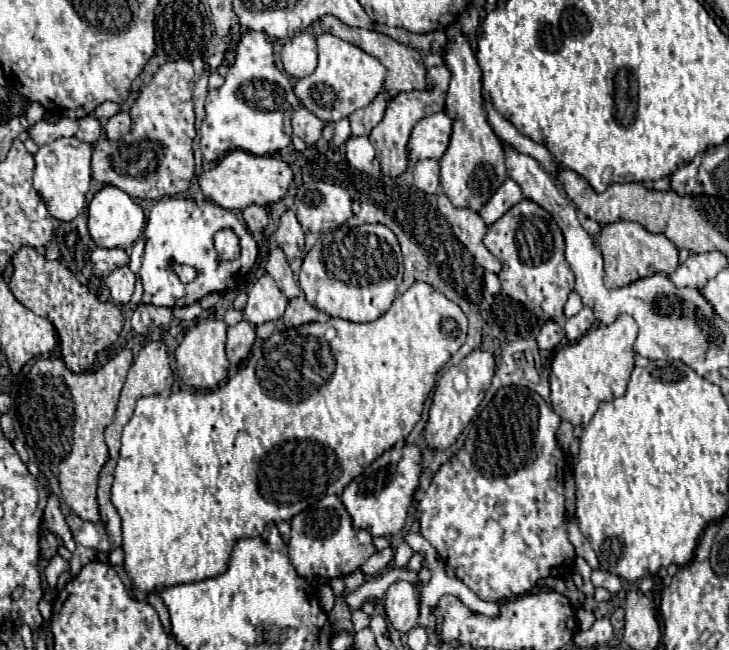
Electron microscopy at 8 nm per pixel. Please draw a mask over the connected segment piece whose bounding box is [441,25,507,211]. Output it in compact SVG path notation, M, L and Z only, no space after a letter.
M455 25L447 29L451 47L447 53L447 67L451 71L451 83L445 101L445 113L453 121L453 133L445 155L441 157L441 187L455 207L469 207L479 211L483 203L499 189L507 179L505 151L501 139L487 125L487 113L483 111L481 97L481 69L463 35L451 35Z

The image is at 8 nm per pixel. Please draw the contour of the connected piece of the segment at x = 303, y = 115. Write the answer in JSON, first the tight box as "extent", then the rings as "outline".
{"extent":[291,107,323,145],"outline":[[[299,107],[293,111],[293,119],[291,119],[291,125],[293,125],[293,135],[301,137],[307,145],[313,145],[319,135],[321,135],[321,129],[323,129],[323,121],[317,119],[311,111],[307,111],[305,107]]]}

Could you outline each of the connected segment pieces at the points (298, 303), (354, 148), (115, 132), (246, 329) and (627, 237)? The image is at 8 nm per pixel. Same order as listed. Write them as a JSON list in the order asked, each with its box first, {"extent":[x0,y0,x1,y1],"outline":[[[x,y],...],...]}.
[{"extent":[282,295,329,328],"outline":[[[299,295],[295,299],[289,301],[287,305],[287,311],[282,317],[282,321],[286,328],[298,327],[299,325],[311,322],[325,322],[329,319],[327,313],[323,313],[321,309],[313,307],[307,303],[305,295]]]},{"extent":[345,135,381,177],"outline":[[[351,135],[345,143],[345,155],[347,155],[347,161],[353,169],[365,171],[373,177],[377,177],[381,173],[375,149],[373,149],[373,145],[369,143],[369,139],[365,135],[361,135],[361,137]]]},{"extent":[105,111,131,141],"outline":[[[119,111],[117,115],[113,115],[105,125],[105,133],[111,141],[121,139],[129,129],[131,129],[131,121],[129,121],[129,113],[125,111]]]},{"extent":[227,321,255,367],"outline":[[[239,321],[227,329],[227,359],[231,367],[237,367],[249,355],[255,341],[255,327],[249,321]]]},{"extent":[597,221,679,289],"outline":[[[617,221],[617,223],[605,225],[599,233],[597,245],[601,247],[603,261],[605,261],[605,285],[611,289],[623,287],[635,279],[653,275],[657,271],[671,275],[679,267],[677,247],[665,235],[649,233],[639,223],[633,223],[633,221]]]}]

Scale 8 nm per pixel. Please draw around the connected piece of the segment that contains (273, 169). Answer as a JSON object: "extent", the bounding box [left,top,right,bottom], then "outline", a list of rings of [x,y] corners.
{"extent":[199,149,293,211],"outline":[[[237,149],[227,153],[227,157],[221,163],[199,175],[199,189],[209,201],[217,203],[223,209],[235,211],[235,209],[245,209],[251,203],[269,205],[283,199],[291,179],[293,179],[293,171],[285,161],[273,157],[257,157]]]}

